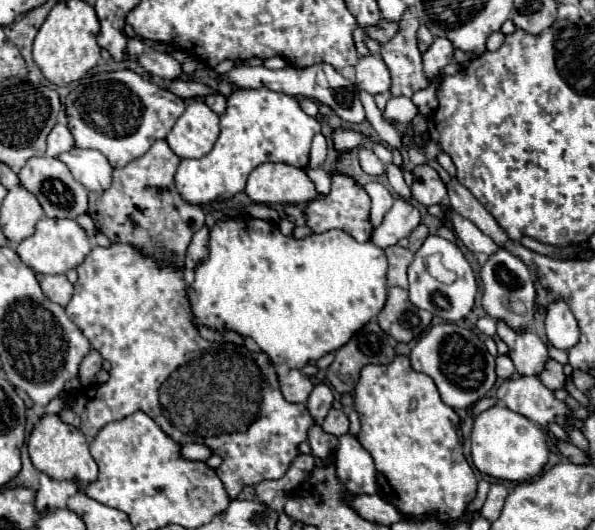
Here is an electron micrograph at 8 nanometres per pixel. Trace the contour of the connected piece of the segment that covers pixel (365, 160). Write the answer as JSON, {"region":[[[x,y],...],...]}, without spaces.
{"region":[[[369,148],[359,150],[359,164],[367,174],[373,174],[373,176],[381,176],[385,172],[385,164]]]}

